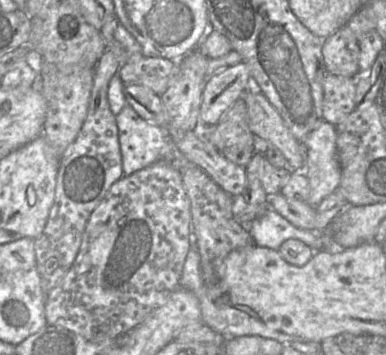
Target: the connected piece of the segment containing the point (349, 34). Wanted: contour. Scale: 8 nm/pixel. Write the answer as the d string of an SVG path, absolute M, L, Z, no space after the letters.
M348 26L323 39L322 65L331 74L355 78L359 72L358 40Z

